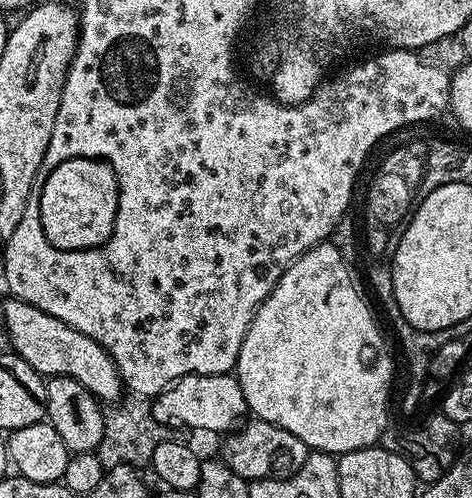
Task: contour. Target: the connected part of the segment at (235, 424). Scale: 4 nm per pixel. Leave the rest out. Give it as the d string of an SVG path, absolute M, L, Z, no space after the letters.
M230 373L184 375L172 382L160 396L153 398L151 411L156 422L166 425L171 431L203 429L206 433L222 433L221 435L237 430L248 413L244 391L237 376Z

